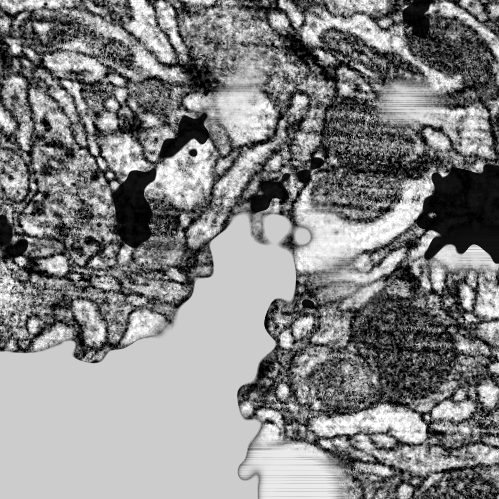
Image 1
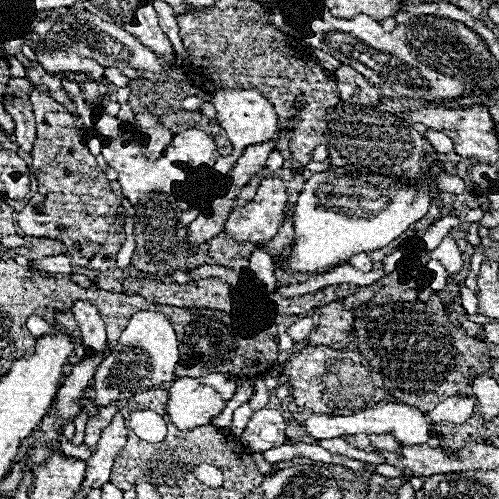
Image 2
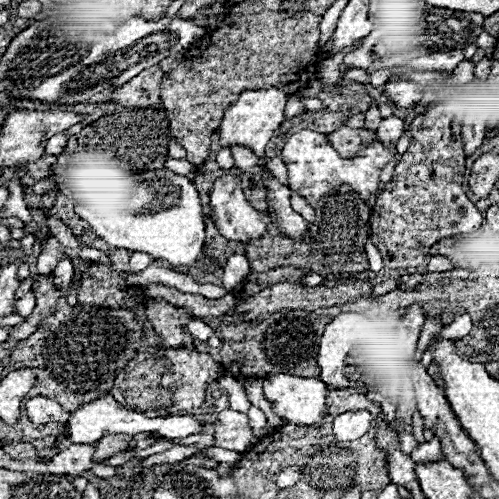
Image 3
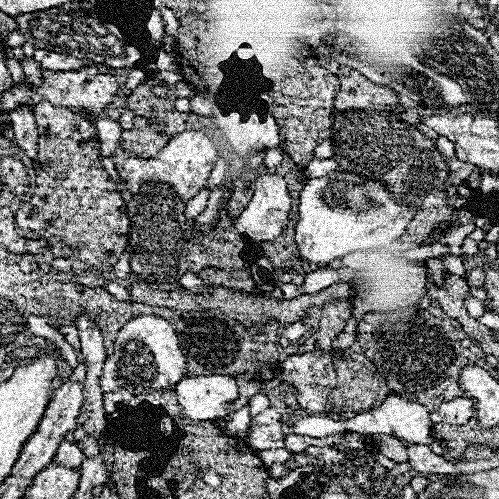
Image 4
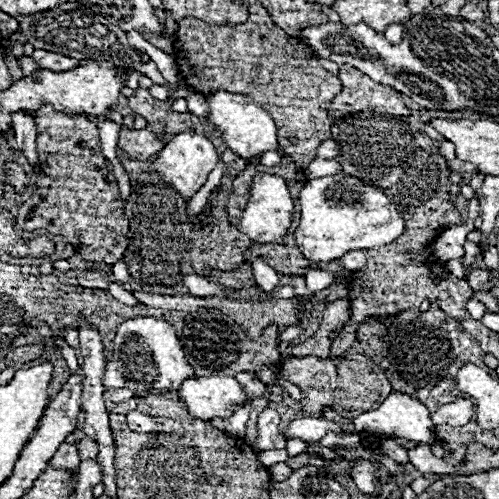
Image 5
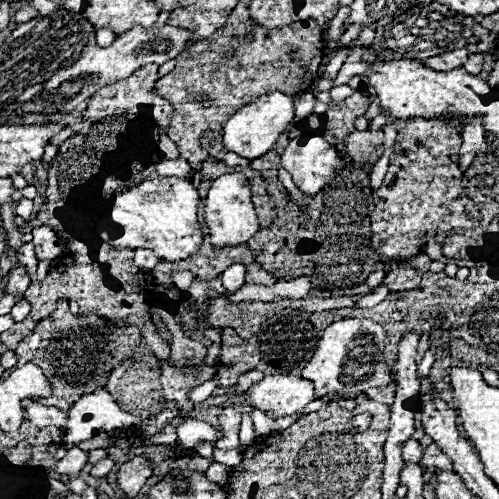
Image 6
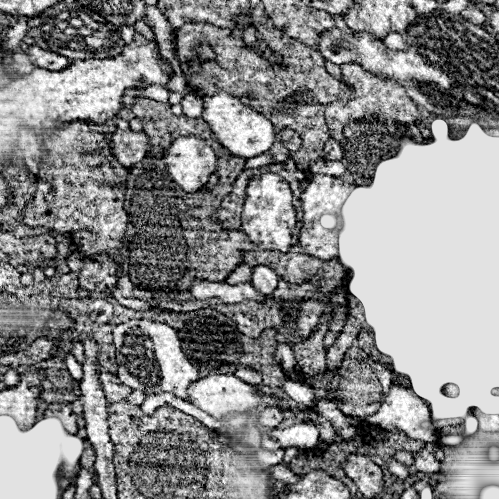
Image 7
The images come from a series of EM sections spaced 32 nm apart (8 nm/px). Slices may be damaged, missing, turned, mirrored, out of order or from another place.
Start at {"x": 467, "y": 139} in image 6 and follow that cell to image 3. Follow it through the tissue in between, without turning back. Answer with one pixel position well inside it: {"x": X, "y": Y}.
{"x": 473, "y": 126}

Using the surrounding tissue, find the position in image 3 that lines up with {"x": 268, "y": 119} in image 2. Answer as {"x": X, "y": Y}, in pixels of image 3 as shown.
{"x": 230, "y": 119}

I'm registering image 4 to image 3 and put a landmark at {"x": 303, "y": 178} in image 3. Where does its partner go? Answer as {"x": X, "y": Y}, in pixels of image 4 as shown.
{"x": 195, "y": 178}

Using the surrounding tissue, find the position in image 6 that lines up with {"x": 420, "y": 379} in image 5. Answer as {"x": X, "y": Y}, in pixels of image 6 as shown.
{"x": 78, "y": 379}

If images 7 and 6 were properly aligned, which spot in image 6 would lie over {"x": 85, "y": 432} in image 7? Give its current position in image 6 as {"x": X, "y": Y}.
{"x": 413, "y": 432}

